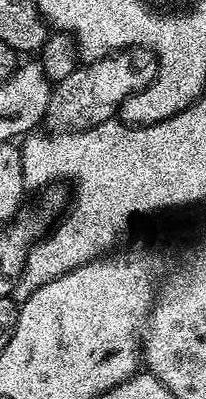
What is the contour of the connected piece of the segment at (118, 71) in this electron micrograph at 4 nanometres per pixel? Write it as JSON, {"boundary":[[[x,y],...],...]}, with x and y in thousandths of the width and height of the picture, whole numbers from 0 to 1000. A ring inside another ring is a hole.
{"boundary":[[[607,125],[549,130],[534,140],[500,140],[485,150],[437,150],[374,165],[335,193],[311,195],[252,223],[243,266],[223,288],[228,308],[272,326],[383,326],[447,321],[549,298],[578,283],[592,256],[660,231],[684,231],[757,195],[757,143],[718,125]]]}

